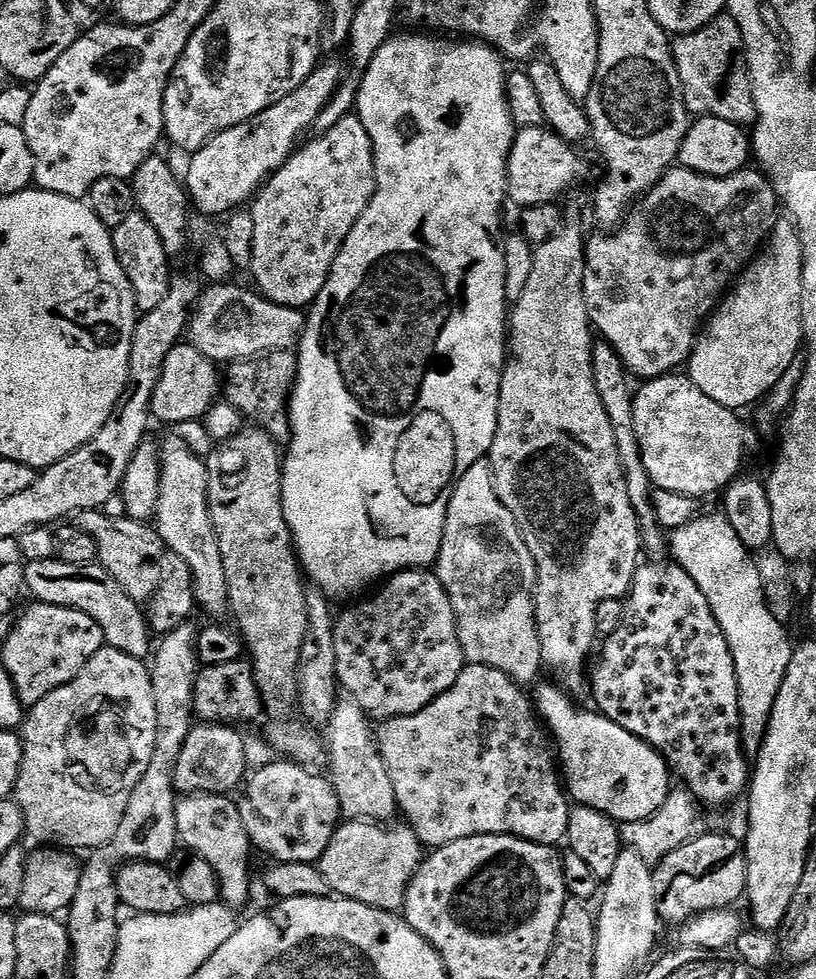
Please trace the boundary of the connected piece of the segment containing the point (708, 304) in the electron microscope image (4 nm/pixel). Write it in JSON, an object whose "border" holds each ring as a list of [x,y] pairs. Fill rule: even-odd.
{"border":[[[673,166],[668,169],[657,184],[645,196],[636,201],[634,207],[624,217],[623,224],[615,230],[609,231],[608,236],[596,236],[589,239],[584,253],[584,301],[588,307],[588,319],[597,333],[600,332],[605,341],[612,345],[624,367],[633,377],[641,376],[641,381],[647,382],[656,376],[667,376],[683,369],[692,355],[692,348],[698,339],[702,325],[716,311],[722,297],[729,291],[730,285],[739,277],[740,273],[752,263],[754,257],[764,247],[773,226],[778,219],[778,201],[772,184],[763,171],[743,170],[728,177],[710,177],[702,173],[692,172],[688,168]]]}

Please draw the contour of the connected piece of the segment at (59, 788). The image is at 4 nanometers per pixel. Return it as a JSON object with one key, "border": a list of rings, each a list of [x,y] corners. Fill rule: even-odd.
{"border":[[[107,646],[100,648],[66,686],[31,705],[22,721],[24,753],[14,793],[16,805],[24,815],[27,835],[32,835],[37,845],[67,850],[95,850],[108,844],[122,822],[122,814],[126,814],[134,786],[142,782],[142,774],[146,774],[146,766],[150,766],[157,726],[158,710],[154,710],[149,665]]]}

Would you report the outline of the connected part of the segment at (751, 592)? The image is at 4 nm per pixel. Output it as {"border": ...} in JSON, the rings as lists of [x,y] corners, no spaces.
{"border":[[[701,514],[686,526],[671,529],[670,552],[671,548],[671,559],[698,582],[698,590],[706,594],[706,602],[710,602],[710,610],[726,634],[738,674],[740,737],[744,739],[745,753],[755,754],[766,738],[774,698],[778,698],[778,690],[782,690],[782,678],[786,678],[790,666],[794,640],[792,644],[785,625],[771,612],[757,561],[725,516]]]}

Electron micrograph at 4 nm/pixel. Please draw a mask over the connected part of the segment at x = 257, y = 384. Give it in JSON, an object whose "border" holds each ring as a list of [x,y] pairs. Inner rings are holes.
{"border":[[[269,352],[254,360],[237,360],[227,365],[222,376],[222,396],[230,406],[240,411],[243,417],[253,416],[255,423],[272,435],[277,445],[287,446],[292,440],[292,419],[288,405],[292,398],[292,387],[296,385],[297,353]]]}

